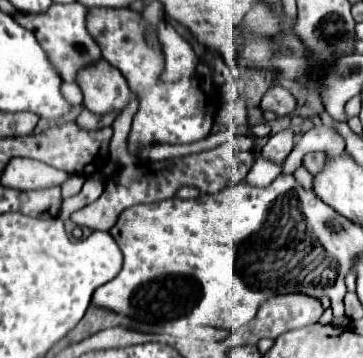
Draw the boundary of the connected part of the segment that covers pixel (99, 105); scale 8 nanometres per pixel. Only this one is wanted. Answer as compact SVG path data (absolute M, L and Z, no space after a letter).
M104 59L102 63L98 63L98 67L82 71L78 85L84 93L84 107L96 115L120 115L130 105L130 101L136 99L124 75L118 69L110 67L110 63L106 63Z

